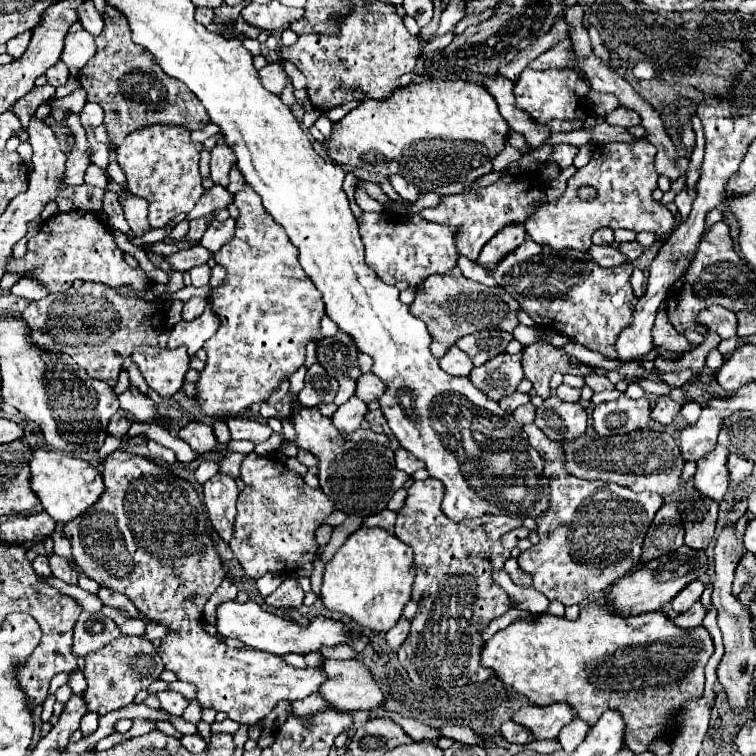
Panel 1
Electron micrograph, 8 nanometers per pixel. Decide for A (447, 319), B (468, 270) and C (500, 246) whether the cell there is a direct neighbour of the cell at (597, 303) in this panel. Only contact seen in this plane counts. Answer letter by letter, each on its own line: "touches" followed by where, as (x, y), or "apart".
A: touches (512, 296)
B: touches (492, 277)
C: touches (506, 254)

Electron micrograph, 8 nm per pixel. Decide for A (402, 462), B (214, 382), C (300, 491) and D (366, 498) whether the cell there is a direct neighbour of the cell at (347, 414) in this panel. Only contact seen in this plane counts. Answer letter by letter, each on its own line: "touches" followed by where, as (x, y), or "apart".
A: apart
B: apart
C: apart
D: touches (335, 428)

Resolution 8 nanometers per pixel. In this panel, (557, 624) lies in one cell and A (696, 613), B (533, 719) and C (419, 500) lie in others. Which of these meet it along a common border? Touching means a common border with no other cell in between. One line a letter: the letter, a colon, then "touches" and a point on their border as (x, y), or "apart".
A: touches (685, 628)
B: touches (557, 702)
C: touches (482, 663)

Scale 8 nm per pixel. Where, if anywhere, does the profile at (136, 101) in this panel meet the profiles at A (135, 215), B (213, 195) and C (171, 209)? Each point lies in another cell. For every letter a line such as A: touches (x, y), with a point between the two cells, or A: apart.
A: apart
B: apart
C: touches (153, 124)

